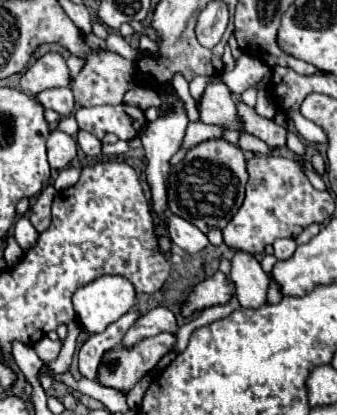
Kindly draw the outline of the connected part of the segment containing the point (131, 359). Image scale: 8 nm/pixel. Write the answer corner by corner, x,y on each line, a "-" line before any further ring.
158,334
136,342
132,348
116,346
108,350
102,356
96,382
128,394
128,390
172,350
174,342
176,338
172,334

